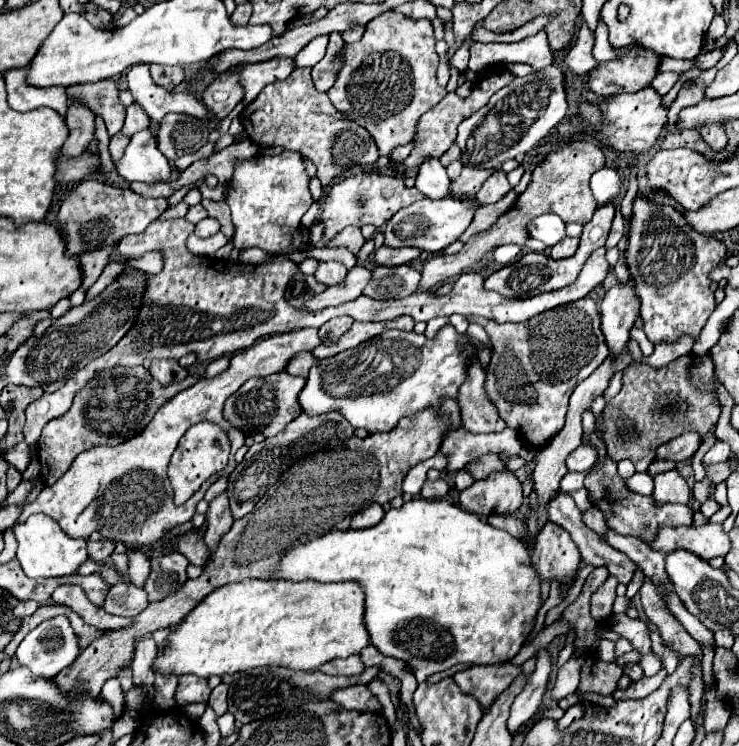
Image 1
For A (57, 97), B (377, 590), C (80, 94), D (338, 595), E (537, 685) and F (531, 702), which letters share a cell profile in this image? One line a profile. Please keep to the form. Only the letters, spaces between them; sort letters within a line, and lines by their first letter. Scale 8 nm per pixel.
A
B
C
D
E F

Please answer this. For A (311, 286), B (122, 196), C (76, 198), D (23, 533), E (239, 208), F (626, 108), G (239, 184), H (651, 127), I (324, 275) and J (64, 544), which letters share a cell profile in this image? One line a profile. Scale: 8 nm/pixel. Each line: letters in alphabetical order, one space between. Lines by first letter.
A
B C
D J
E G
F H
I

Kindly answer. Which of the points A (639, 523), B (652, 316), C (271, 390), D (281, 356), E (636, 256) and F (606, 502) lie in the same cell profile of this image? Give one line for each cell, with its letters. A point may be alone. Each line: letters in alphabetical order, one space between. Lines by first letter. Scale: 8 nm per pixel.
A F
B E
C
D

